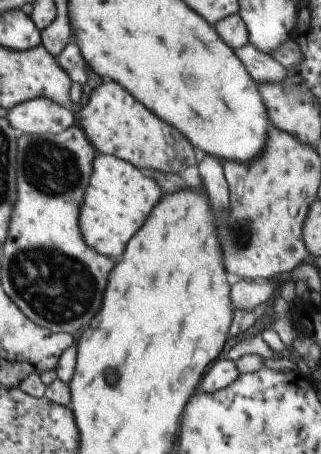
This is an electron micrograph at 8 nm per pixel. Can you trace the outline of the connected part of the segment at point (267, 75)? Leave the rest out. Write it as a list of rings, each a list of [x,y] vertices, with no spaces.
[[[245,44],[242,48],[235,50],[235,54],[241,58],[245,64],[249,76],[255,78],[255,82],[271,82],[274,84],[283,83],[285,80],[290,82],[291,74],[288,78],[288,70],[283,69],[269,55],[260,54],[255,51],[250,44]]]

